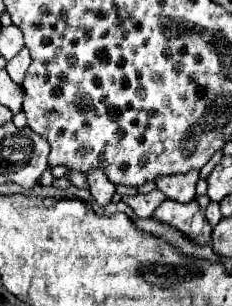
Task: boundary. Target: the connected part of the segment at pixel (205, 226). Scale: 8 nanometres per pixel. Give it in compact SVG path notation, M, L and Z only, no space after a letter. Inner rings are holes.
M166 199L162 201L162 205L158 205L154 217L162 223L168 223L180 229L184 235L188 235L196 243L210 241L212 225L206 221L206 217L202 217L202 207L198 205L196 199L190 203L178 203L178 201Z

